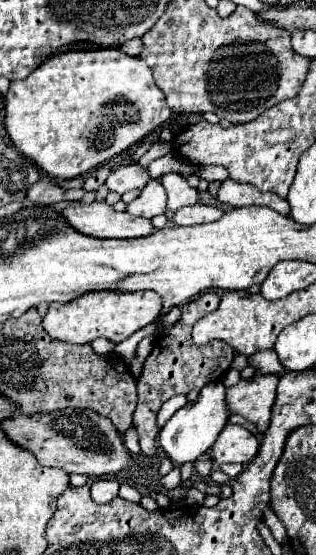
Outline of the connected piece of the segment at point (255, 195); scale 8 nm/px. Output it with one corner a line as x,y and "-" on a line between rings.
225,179
221,183
217,199
225,205
231,207
249,207
249,205
261,205
261,207
271,207
273,211
281,215
289,215
289,203
275,193
261,193
259,189
253,189
247,183
237,183
231,179

